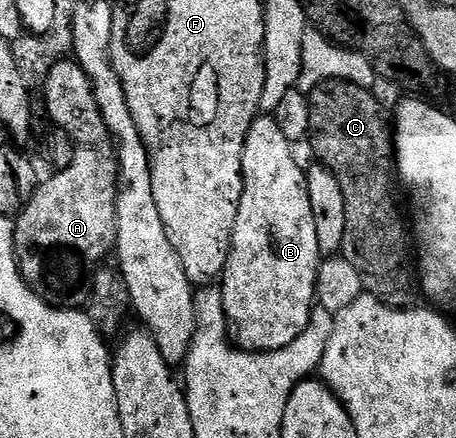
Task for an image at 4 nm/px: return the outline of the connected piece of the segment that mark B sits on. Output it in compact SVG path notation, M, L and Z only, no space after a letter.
M258 117L250 125L242 153L242 201L238 205L238 221L230 257L219 284L224 302L224 317L235 346L245 351L277 351L294 341L306 329L316 303L316 278L322 262L318 249L318 232L314 229L314 209L310 209L310 193L305 168L296 160L294 145L278 129L275 117Z

